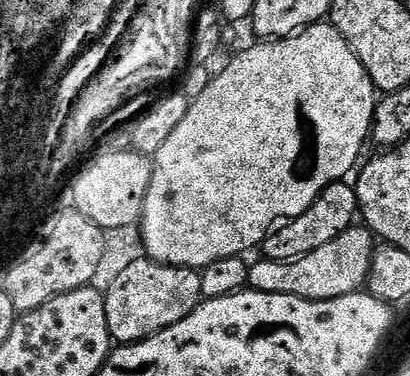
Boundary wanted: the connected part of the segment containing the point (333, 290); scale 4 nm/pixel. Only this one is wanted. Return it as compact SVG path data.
M353 224L346 232L342 232L342 236L334 236L334 240L330 240L330 244L325 244L323 248L317 248L315 252L310 252L310 256L302 256L293 262L259 260L260 262L255 263L253 261L248 267L248 286L258 292L298 296L299 298L309 298L315 302L357 293L368 280L374 253L372 242L374 243L374 235L367 225Z

